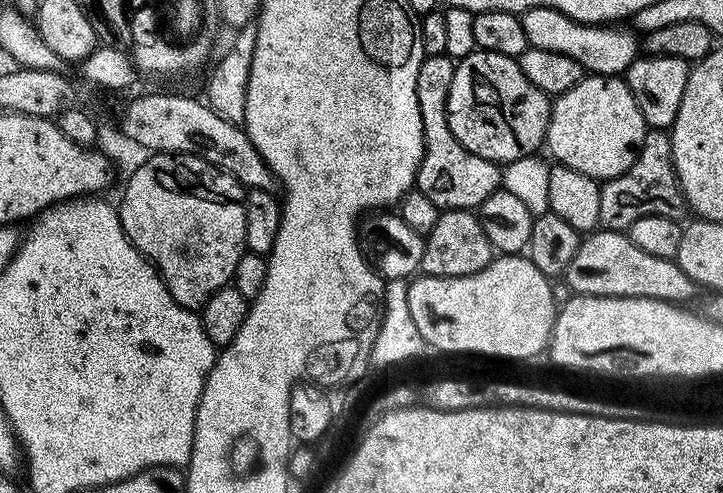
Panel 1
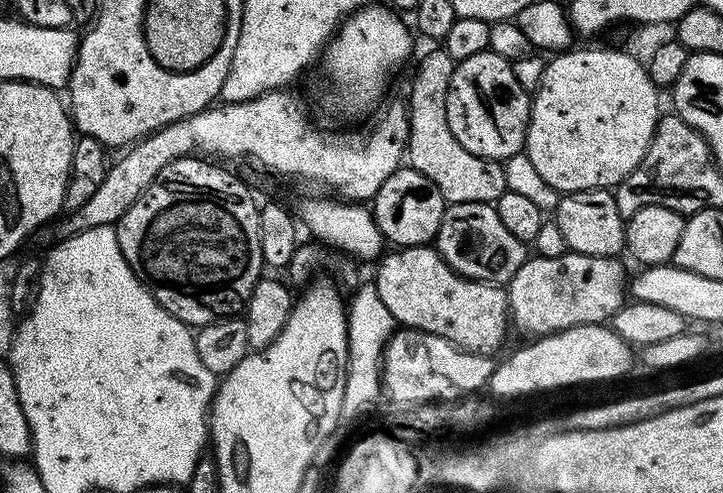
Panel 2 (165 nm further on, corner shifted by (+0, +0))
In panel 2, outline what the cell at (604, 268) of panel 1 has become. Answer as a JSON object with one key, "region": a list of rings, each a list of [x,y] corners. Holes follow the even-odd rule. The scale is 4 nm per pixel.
{"region":[[[569,251],[558,258],[533,255],[506,285],[511,327],[515,331],[517,328],[524,336],[539,338],[574,326],[611,321],[612,315],[626,303],[626,276],[624,280],[622,261],[615,256],[591,256]]]}

